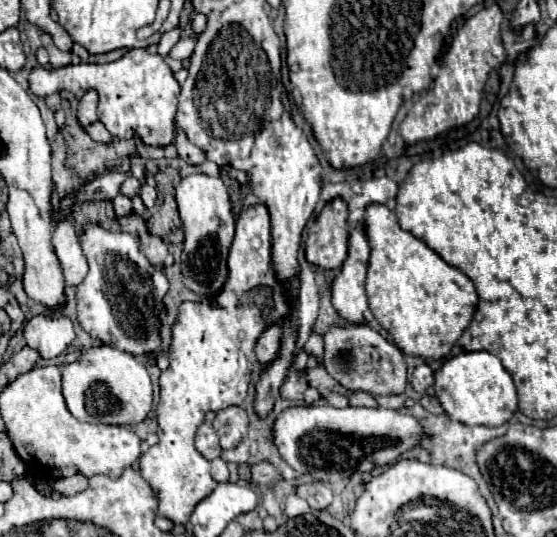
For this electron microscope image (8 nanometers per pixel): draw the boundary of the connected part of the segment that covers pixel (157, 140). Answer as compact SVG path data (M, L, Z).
M130 49L118 61L104 65L78 63L60 69L36 67L28 75L28 83L36 97L48 97L66 89L80 99L86 91L96 89L100 95L100 121L112 135L120 139L140 137L146 145L168 145L174 141L180 85L164 59L160 55L150 55L146 49Z

